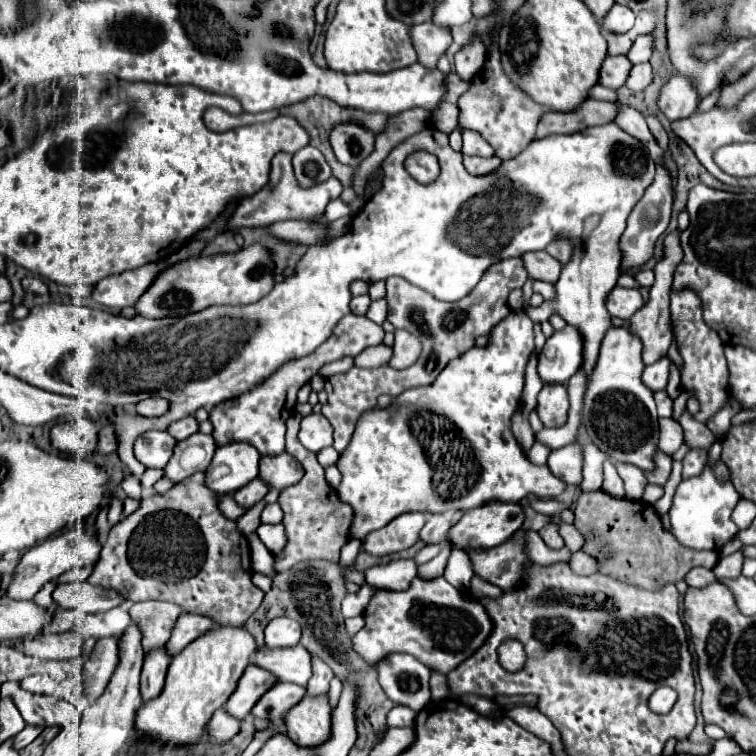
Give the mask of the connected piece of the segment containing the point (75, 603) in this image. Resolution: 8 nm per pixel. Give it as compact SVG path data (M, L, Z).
M89 582L59 584L53 592L53 600L59 608L75 608L87 614L107 612L123 604L123 598L117 592L91 586Z

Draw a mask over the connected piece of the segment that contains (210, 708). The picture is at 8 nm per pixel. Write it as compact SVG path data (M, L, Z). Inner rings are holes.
M217 626L213 632L193 640L185 652L179 652L167 672L163 692L143 702L135 716L135 730L139 738L163 746L191 746L207 740L207 722L235 692L237 682L249 666L251 654L257 650L253 636L245 628Z

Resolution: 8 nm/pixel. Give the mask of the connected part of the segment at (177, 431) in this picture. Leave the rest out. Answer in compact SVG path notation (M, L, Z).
M187 416L181 420L175 420L173 424L169 424L169 432L173 434L173 438L177 440L185 440L191 434L195 434L199 430L199 422L195 420L195 416Z

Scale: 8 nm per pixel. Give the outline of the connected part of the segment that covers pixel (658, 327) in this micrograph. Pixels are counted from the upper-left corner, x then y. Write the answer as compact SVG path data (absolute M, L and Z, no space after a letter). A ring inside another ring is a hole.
M675 230L673 234L669 234L665 238L665 258L655 266L655 284L651 288L651 298L649 302L629 320L629 332L633 332L635 336L639 336L641 344L643 344L643 364L653 364L657 362L661 356L667 356L669 344L671 344L671 316L669 316L669 292L671 292L671 284L673 284L673 272L677 268L677 264L681 262L683 252L679 248L679 230Z

